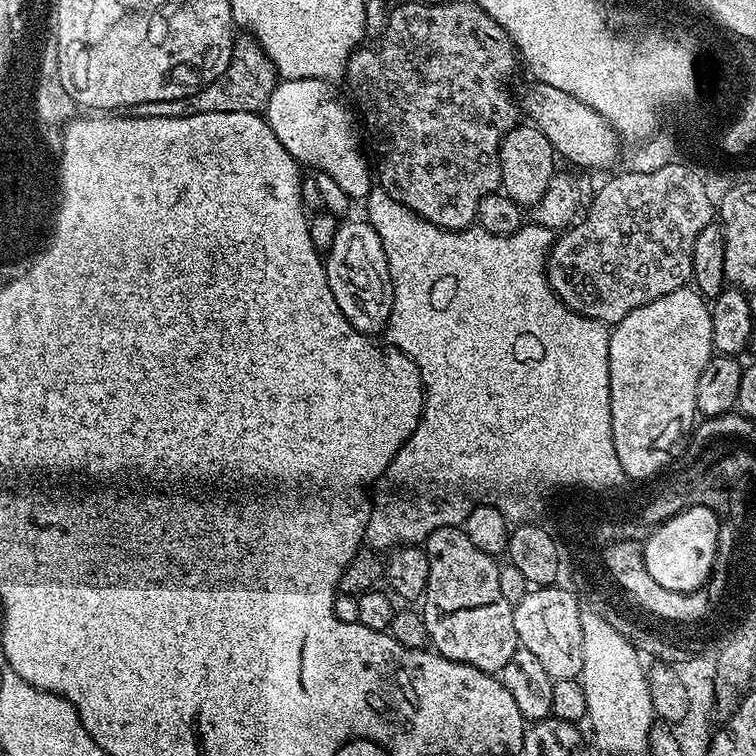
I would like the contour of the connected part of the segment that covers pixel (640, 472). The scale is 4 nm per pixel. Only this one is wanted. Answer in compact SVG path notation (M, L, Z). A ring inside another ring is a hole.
M685 286L674 290L670 294L666 294L662 298L658 298L654 302L650 302L646 306L638 306L638 310L630 310L630 314L626 314L626 318L622 318L611 329L608 338L608 369L610 370L610 382L612 384L612 408L613 411L613 428L616 434L616 447L619 448L620 459L624 461L625 468L628 472L635 473L635 476L644 476L644 473L652 472L663 464L668 457L672 456L673 451L677 449L678 442L687 432L688 424L692 424L698 417L696 408L696 397L694 391L698 391L698 380L702 376L702 372L706 370L706 366L711 362L714 355L712 346L712 313L710 304L707 299L695 287Z

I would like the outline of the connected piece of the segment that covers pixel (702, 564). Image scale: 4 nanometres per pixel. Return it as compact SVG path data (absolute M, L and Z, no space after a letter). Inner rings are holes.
M684 506L652 528L643 541L645 566L655 582L668 590L681 593L697 592L705 581L705 572L712 565L714 522L706 506Z

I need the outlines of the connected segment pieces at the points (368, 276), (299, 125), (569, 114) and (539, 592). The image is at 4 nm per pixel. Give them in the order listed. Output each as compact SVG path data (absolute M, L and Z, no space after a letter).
M360 218L360 220L348 220L345 219L340 229L332 236L332 245L328 248L328 256L323 257L324 269L326 270L326 278L330 282L330 294L334 294L334 298L338 302L338 310L342 310L342 314L346 314L346 318L350 322L350 326L354 326L363 332L365 336L372 338L377 334L375 332L383 333L388 326L388 319L392 313L392 279L388 277L388 263L386 262L386 250L382 246L382 240L378 238L378 234L372 228L372 225L368 223L367 219Z
M283 79L268 97L264 117L282 146L303 167L326 173L349 199L367 199L374 188L374 156L380 148L359 97L322 79Z
M549 84L532 86L524 92L524 97L519 97L518 104L530 121L533 128L542 130L552 144L557 157L569 160L580 168L608 168L618 156L618 140L612 131L612 125L604 117L599 116L590 106L578 102L566 90L558 90Z
M564 586L533 587L522 598L522 602L514 605L514 630L520 639L520 647L535 654L538 662L546 666L553 681L574 680L579 677L584 657L584 643L582 642L582 604L575 592Z

